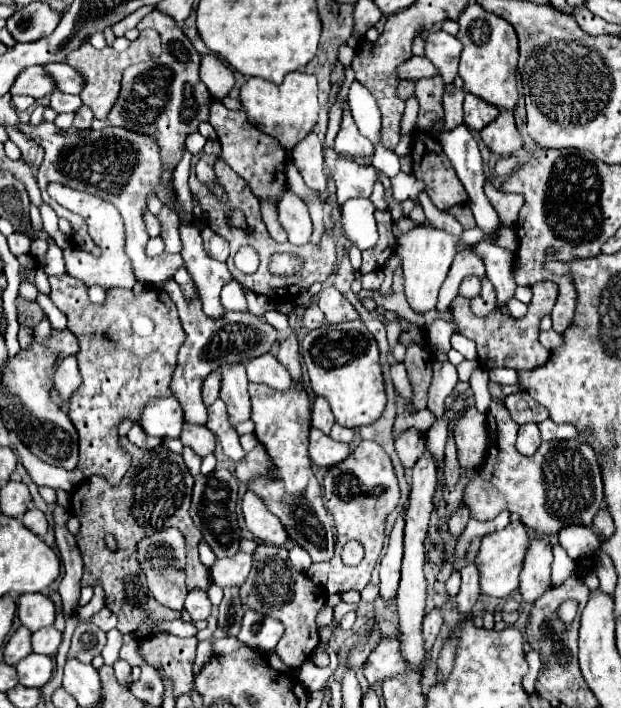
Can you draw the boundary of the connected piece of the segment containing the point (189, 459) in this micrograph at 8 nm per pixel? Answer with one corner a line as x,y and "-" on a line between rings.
185,450
185,452
183,452
183,460
185,460
185,464
187,464
189,472
193,472
193,476
197,478
197,476
199,476
199,466
201,466
201,458
199,458
199,456
193,456
193,452

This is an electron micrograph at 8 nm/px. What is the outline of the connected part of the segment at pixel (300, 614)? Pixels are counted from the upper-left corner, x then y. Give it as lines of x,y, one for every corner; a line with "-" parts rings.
259,544
253,552
253,568
245,580
245,584
239,588
241,602
257,610
261,614
267,614
271,618
277,618
285,626
285,636
277,644
277,656
283,660
287,668
297,670
305,660
309,660
311,652
319,644
319,632
315,624
317,612
327,602
327,592
323,592
321,586
313,584
307,574
297,572
291,562
287,548
283,546
271,546
271,544

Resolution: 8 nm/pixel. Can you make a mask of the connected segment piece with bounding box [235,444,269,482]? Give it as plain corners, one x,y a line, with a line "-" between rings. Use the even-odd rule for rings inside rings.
257,444
251,452
247,452
247,456
241,462
235,462
235,476
241,482
249,482
253,476
265,472
265,464
269,464
269,460
265,460
265,448

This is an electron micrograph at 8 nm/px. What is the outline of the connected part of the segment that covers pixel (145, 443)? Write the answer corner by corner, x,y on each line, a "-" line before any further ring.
135,424
135,426
129,430
127,438
133,442
135,446
139,446
139,448
153,448
153,446
159,446
159,444
161,444
161,440
149,438
149,436
141,434
141,432
139,432
139,424

